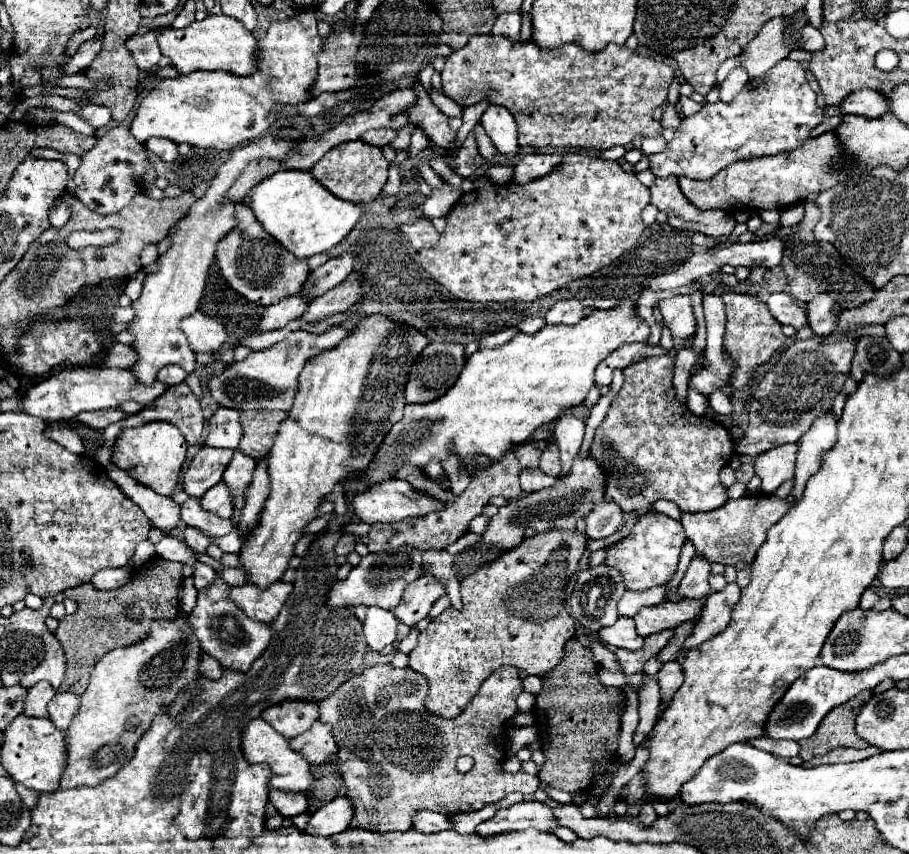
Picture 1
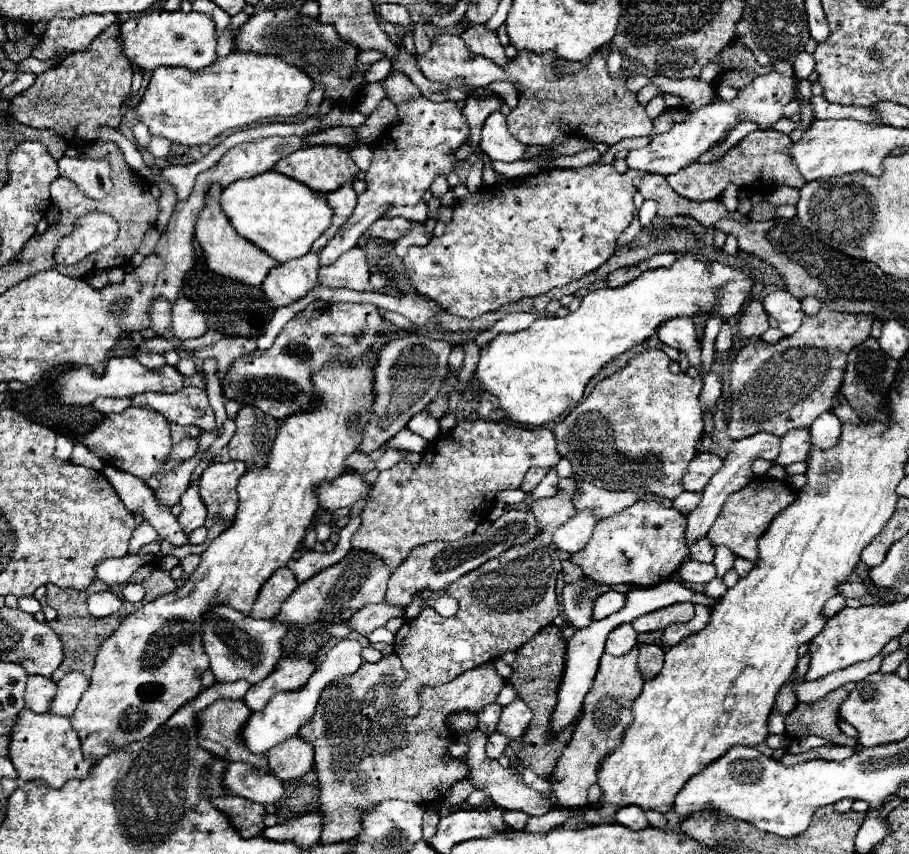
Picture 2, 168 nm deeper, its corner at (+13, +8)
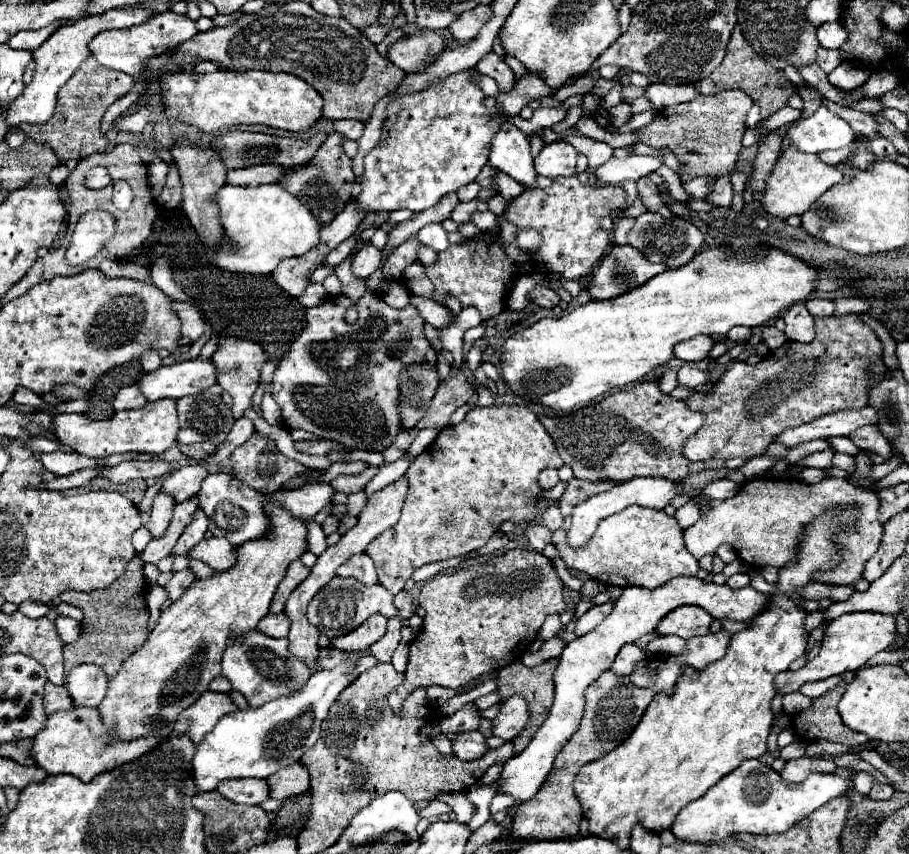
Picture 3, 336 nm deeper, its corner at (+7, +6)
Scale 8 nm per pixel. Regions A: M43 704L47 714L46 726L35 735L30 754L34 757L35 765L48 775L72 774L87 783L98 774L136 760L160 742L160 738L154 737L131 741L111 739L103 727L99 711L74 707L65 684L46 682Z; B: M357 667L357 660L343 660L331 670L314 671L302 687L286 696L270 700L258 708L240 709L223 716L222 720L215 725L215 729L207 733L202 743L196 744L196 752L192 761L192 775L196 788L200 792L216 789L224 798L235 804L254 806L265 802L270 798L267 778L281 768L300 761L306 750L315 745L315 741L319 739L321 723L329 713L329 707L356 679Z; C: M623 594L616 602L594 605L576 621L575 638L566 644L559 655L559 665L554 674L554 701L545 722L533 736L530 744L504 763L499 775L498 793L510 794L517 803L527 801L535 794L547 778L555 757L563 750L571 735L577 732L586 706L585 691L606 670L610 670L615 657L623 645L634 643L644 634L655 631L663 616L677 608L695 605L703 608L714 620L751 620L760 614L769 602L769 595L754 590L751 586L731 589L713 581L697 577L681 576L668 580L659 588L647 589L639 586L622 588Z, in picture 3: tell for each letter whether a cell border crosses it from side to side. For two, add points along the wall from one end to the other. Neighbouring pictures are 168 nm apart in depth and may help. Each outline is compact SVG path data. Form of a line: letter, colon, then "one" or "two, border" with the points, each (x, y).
A: two, border (73, 706), (71, 709), (54, 711), (47, 715)
B: two, border (266, 779), (251, 776), (245, 778), (226, 778), (216, 788)
C: two, border (614, 602), (608, 615), (591, 631), (578, 637)

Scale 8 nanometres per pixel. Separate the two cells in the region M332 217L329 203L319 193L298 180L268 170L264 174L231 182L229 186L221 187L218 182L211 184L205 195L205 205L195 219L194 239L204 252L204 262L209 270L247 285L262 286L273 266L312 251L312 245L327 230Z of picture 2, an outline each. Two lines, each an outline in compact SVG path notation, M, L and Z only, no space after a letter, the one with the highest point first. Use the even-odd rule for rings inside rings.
M274 170L222 187L219 203L235 232L277 263L312 251L312 245L324 234L333 217L329 203L319 193Z
M214 182L209 186L207 195L205 195L205 205L202 206L202 210L195 219L194 239L204 252L204 262L206 262L209 270L220 276L232 278L251 286L262 286L269 270L278 263L266 255L264 250L258 249L249 241L245 241L245 238L239 236L230 226L229 218L226 218L221 203L219 203L221 192L220 183Z

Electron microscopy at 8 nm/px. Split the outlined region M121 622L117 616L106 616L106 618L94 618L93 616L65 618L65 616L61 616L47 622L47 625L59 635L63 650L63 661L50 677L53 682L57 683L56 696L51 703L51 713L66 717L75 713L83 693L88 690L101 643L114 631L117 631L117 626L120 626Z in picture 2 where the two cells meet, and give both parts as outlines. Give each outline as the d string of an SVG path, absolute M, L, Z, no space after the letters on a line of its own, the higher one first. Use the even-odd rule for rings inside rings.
M61 616L47 622L47 625L59 635L63 650L63 661L51 675L51 680L58 683L63 679L65 673L73 671L82 672L87 679L90 679L101 643L114 631L117 631L117 626L120 626L121 622L117 616L106 616L106 618L94 618L93 616L65 618L65 616Z
M82 672L65 673L63 679L57 683L56 696L51 703L51 713L66 717L72 716L83 693L88 690L89 681L90 679L87 679Z

